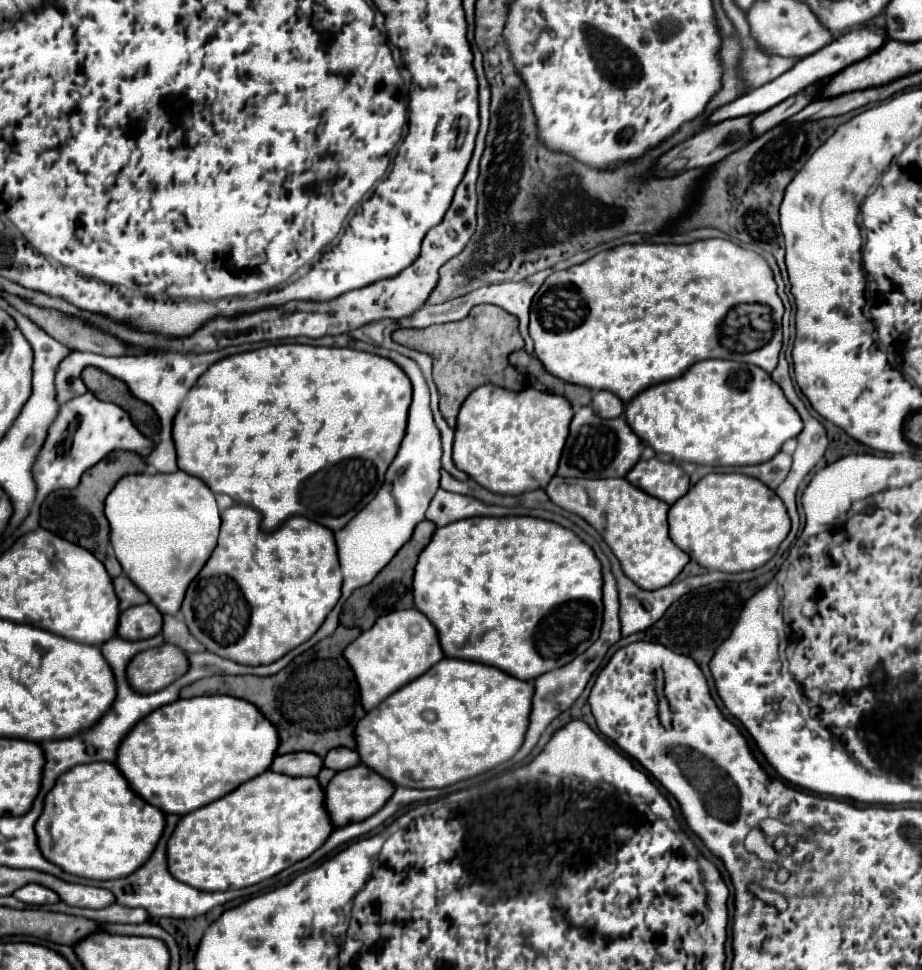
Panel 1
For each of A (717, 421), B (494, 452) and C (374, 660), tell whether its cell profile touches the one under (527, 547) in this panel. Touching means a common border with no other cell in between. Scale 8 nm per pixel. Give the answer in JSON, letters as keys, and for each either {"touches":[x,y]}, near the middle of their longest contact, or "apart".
{"A":"apart","B":"apart","C":{"touches":[434,628]}}

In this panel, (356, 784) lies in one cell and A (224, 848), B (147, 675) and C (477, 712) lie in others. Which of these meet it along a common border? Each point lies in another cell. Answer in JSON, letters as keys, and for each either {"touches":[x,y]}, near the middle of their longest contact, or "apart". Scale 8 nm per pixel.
{"A":{"touches":[326,809]},"B":"apart","C":{"touches":[378,773]}}

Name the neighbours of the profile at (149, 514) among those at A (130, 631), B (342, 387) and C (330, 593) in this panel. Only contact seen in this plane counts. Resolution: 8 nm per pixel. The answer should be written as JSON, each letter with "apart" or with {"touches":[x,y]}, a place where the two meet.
{"A":{"touches":[157,607]},"B":{"touches":[198,478]},"C":{"touches":[203,564]}}

